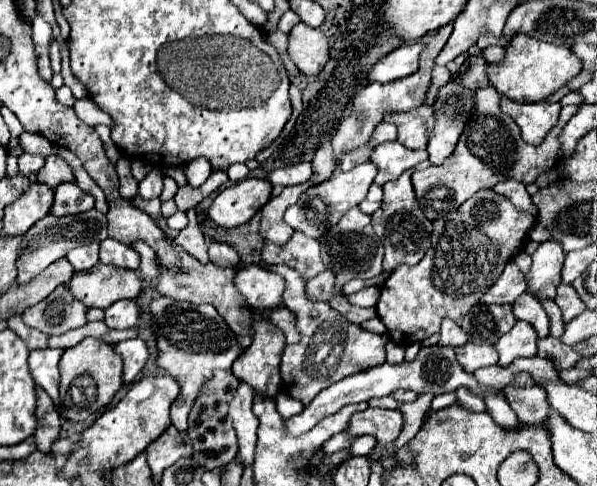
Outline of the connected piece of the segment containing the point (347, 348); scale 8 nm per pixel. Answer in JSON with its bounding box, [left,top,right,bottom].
[261,262,389,404]

